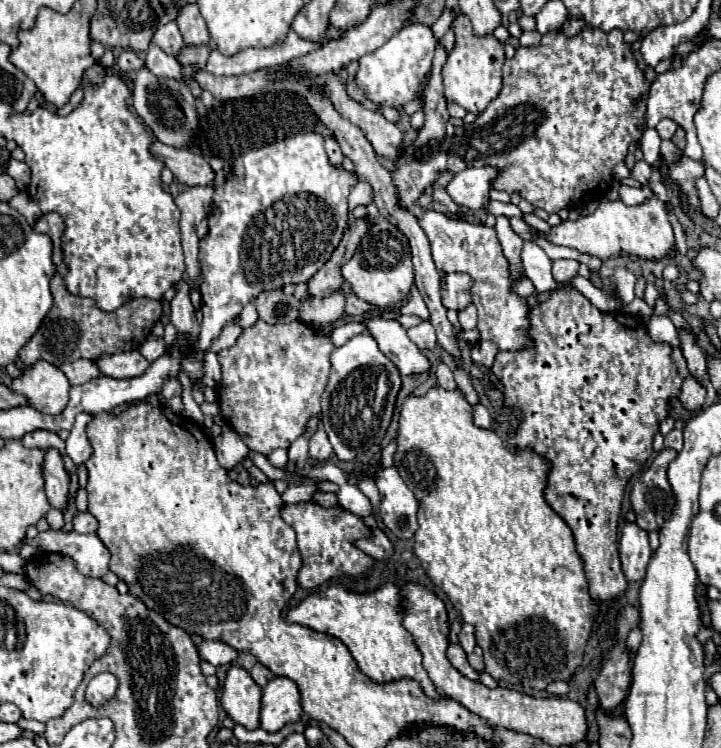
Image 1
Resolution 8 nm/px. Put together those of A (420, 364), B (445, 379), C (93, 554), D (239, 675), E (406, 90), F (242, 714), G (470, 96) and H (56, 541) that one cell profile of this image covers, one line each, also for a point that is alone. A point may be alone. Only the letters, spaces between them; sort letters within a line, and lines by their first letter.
A
B
C H
D F
E
G

